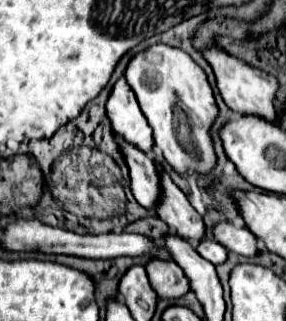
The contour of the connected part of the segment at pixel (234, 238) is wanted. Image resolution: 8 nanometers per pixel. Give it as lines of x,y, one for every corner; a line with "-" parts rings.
219,222
213,226
213,236
219,244
223,244
227,250
237,252
241,256
255,256
259,252
257,238
247,228
235,228
229,222

